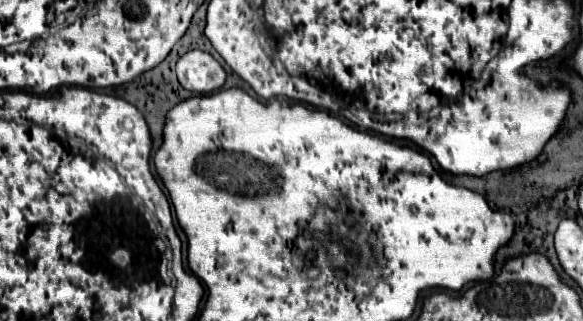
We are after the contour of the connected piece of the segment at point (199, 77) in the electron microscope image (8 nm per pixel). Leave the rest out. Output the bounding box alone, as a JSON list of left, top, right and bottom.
[177,50,227,96]

